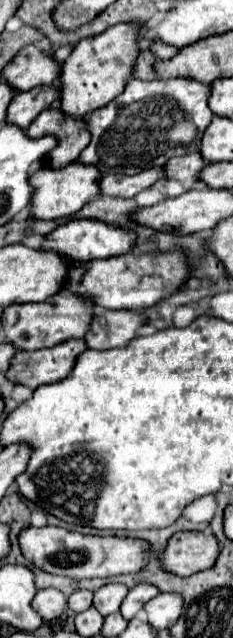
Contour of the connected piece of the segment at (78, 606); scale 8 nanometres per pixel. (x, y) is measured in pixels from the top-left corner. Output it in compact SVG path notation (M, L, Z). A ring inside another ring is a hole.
M76 590L72 596L68 596L68 608L72 608L74 612L84 612L92 606L92 598L92 590Z

